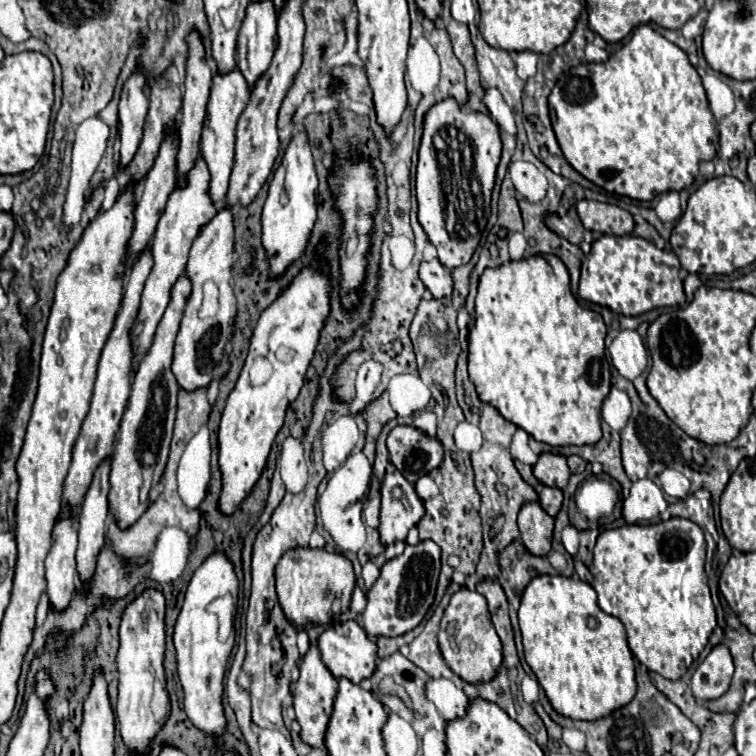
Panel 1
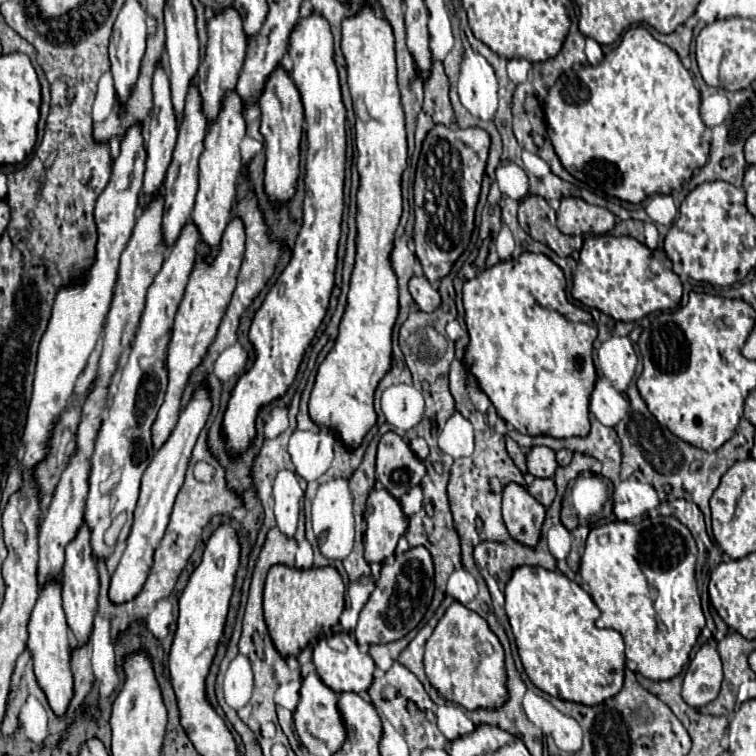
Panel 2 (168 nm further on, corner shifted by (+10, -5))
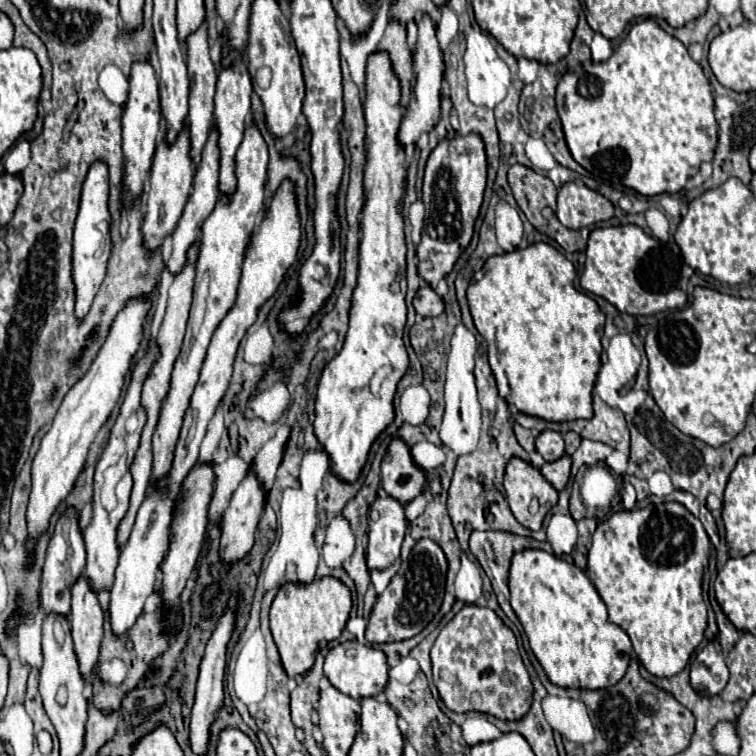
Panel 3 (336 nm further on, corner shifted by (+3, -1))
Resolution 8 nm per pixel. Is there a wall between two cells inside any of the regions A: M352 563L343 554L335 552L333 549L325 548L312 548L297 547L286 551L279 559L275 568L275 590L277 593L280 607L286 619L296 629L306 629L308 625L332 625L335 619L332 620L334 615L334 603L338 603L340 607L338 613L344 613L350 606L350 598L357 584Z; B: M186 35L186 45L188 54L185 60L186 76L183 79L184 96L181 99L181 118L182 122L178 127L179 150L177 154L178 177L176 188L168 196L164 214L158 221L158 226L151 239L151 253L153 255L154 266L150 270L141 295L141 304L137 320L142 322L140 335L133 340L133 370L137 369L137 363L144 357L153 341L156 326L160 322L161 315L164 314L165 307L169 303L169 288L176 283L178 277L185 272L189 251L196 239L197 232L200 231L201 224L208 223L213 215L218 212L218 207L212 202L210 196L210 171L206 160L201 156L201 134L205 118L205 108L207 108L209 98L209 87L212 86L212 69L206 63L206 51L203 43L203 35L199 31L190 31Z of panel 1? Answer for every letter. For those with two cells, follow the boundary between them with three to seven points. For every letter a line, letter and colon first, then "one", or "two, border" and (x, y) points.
A: one
B: two, border (199, 154), (191, 167), (183, 175), (183, 182), (178, 185)

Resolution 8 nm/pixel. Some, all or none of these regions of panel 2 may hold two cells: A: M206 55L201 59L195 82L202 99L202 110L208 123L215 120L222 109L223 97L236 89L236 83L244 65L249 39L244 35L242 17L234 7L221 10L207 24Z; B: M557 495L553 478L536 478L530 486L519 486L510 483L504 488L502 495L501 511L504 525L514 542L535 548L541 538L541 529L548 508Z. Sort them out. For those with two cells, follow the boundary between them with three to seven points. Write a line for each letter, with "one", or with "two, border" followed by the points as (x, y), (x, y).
A: one
B: two, border (527, 487), (527, 491), (547, 508)

